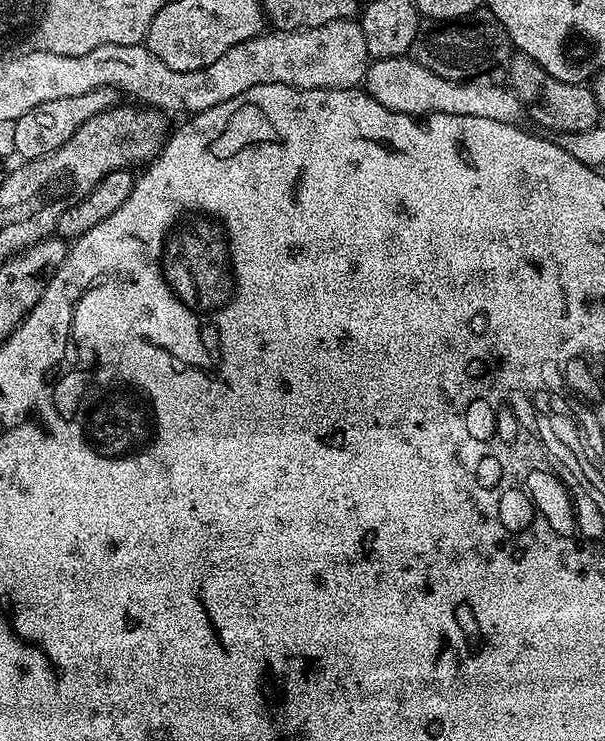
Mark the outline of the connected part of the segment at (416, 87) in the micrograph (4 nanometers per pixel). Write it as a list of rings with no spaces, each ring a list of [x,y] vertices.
[[[408,56],[372,60],[368,72],[364,75],[363,91],[368,92],[386,110],[394,110],[398,114],[427,118],[433,112],[438,114],[454,114],[470,118],[490,118],[498,122],[516,124],[519,121],[522,101],[511,87],[492,82],[465,82],[451,80],[434,74],[434,70],[426,70],[418,61]]]

